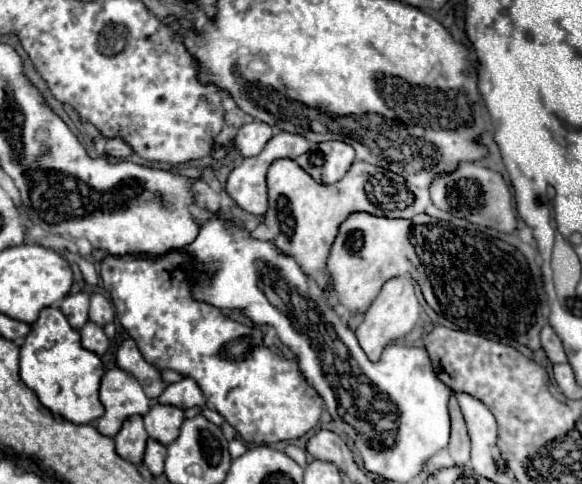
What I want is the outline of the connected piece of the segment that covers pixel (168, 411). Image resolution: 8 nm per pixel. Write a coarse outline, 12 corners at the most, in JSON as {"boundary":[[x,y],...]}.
{"boundary":[[151,405],[143,417],[149,437],[169,445],[185,417],[179,407]]}

